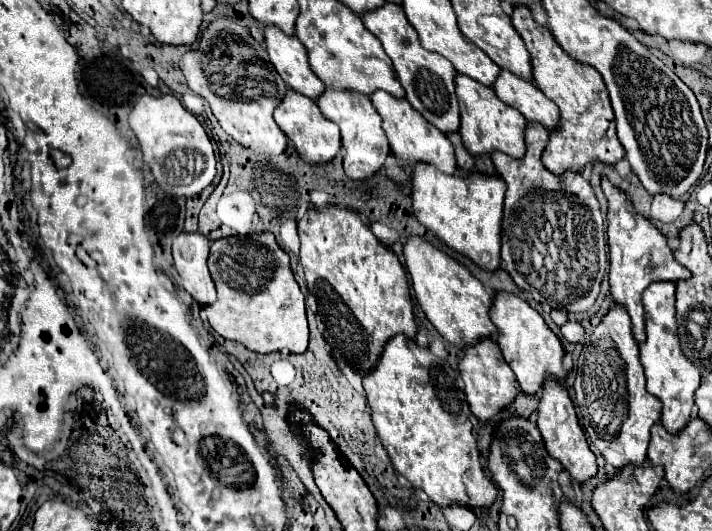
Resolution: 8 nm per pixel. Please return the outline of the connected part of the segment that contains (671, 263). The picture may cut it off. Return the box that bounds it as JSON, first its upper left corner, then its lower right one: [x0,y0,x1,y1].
[602,177,690,341]

